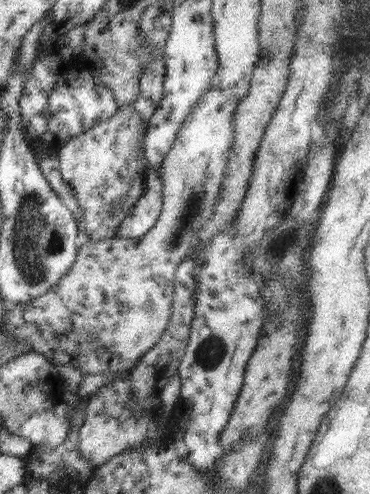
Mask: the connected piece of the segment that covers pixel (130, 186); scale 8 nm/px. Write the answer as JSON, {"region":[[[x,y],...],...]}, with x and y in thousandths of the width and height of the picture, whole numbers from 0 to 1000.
{"region":[[[359,213],[324,215],[300,241],[268,247],[238,265],[162,291],[154,316],[159,344],[165,344],[170,362],[192,372],[203,401],[208,401],[208,413],[222,425],[219,451],[208,451],[208,455],[219,464],[224,486],[278,486],[278,482],[316,478],[327,449],[354,429],[370,401],[386,395],[392,330],[381,296],[386,296],[386,275],[397,265],[389,261],[392,251],[403,253],[381,241],[381,233],[365,225]]]}

